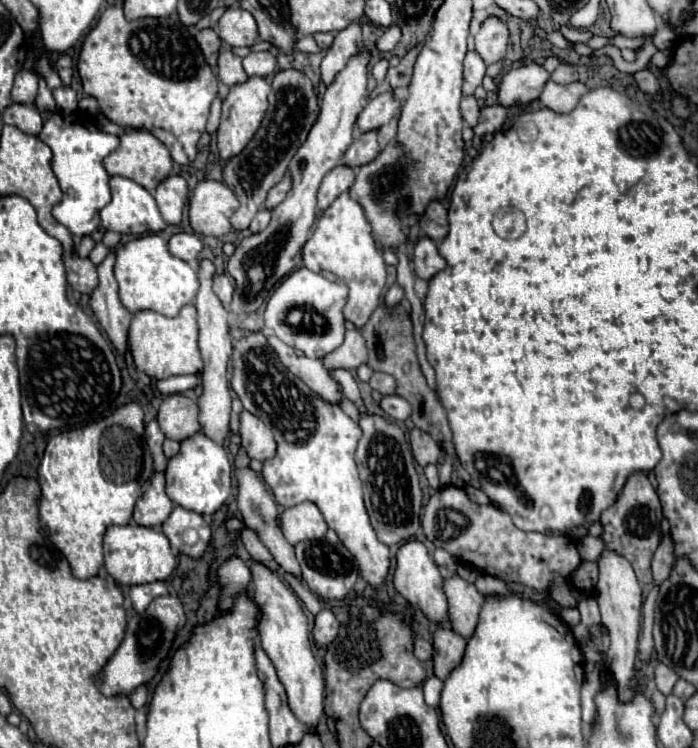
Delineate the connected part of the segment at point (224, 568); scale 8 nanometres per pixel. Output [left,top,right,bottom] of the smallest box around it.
[219,557,251,611]

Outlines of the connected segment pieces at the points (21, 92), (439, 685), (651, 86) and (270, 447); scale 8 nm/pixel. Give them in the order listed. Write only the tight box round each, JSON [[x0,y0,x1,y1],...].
[[11,69,37,105],[423,675,443,707],[635,69,659,95],[239,411,275,461]]

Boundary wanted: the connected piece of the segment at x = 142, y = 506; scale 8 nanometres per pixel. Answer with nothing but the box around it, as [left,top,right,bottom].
[133,473,173,527]

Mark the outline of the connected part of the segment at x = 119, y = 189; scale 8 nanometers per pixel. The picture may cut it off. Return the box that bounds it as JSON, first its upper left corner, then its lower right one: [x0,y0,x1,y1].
[101,177,167,235]

